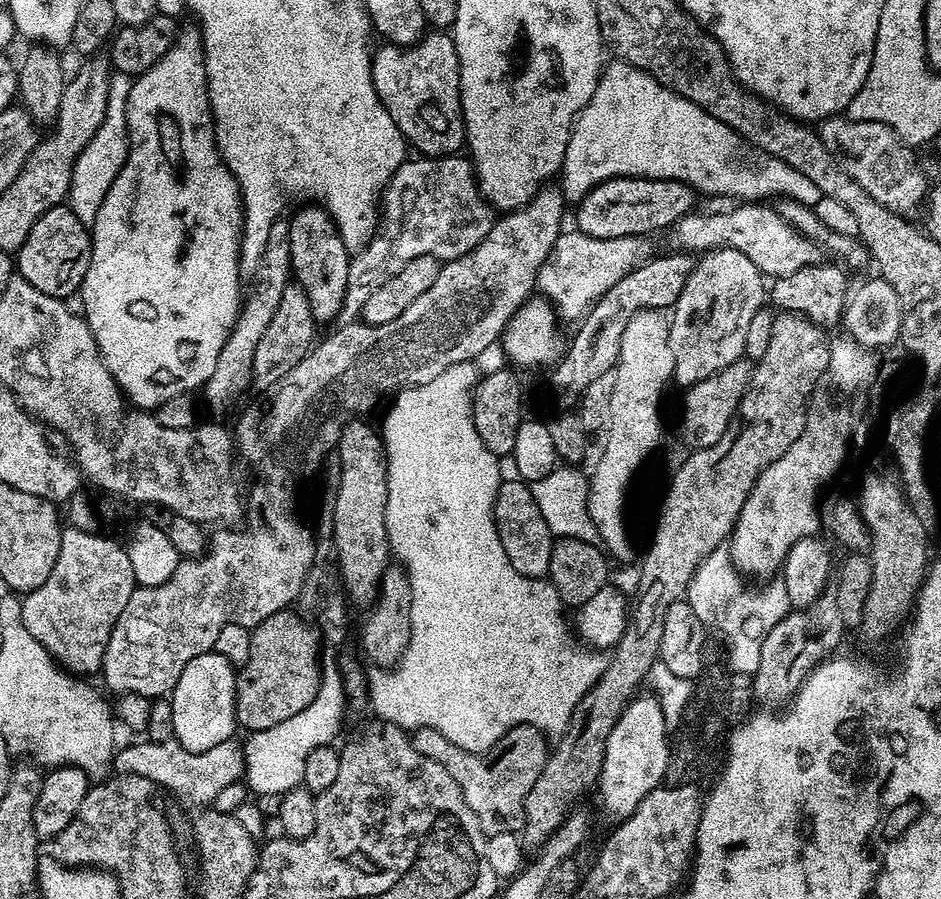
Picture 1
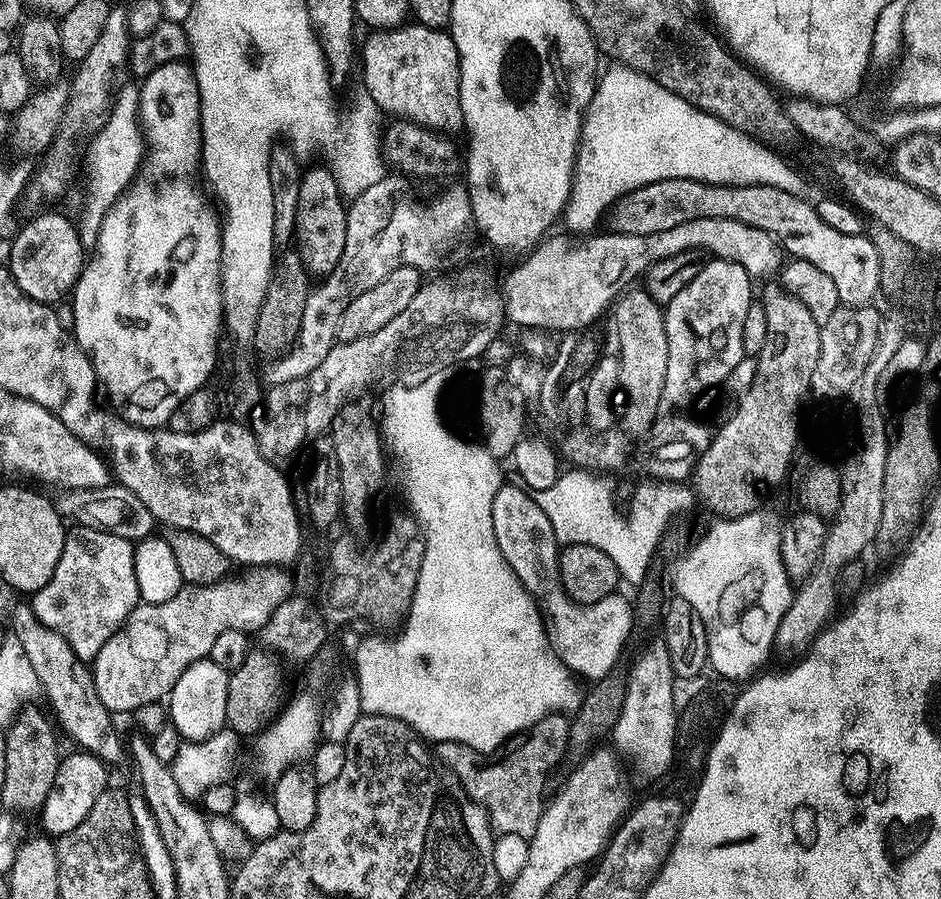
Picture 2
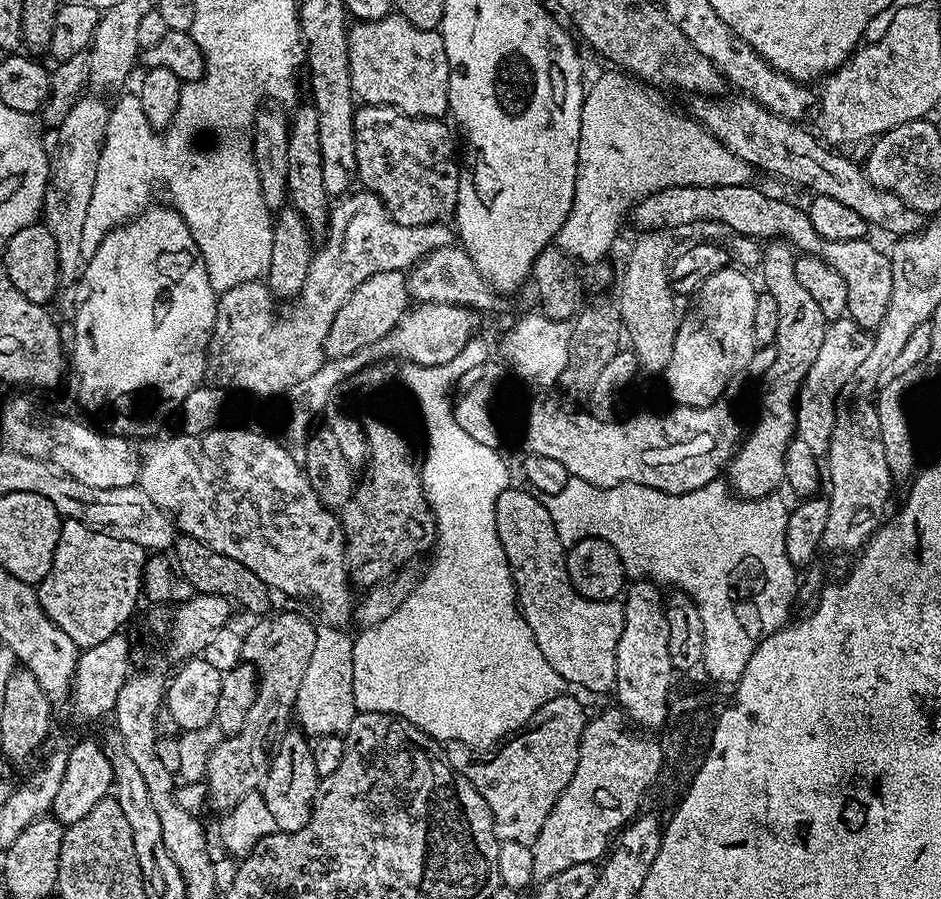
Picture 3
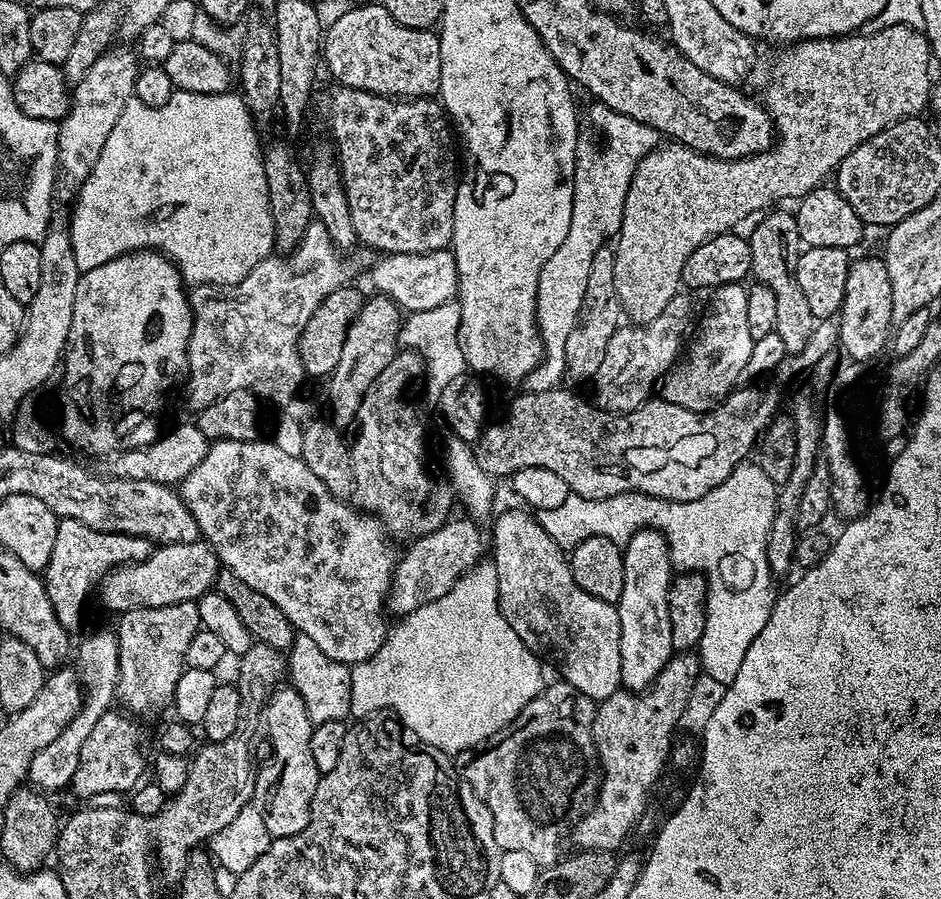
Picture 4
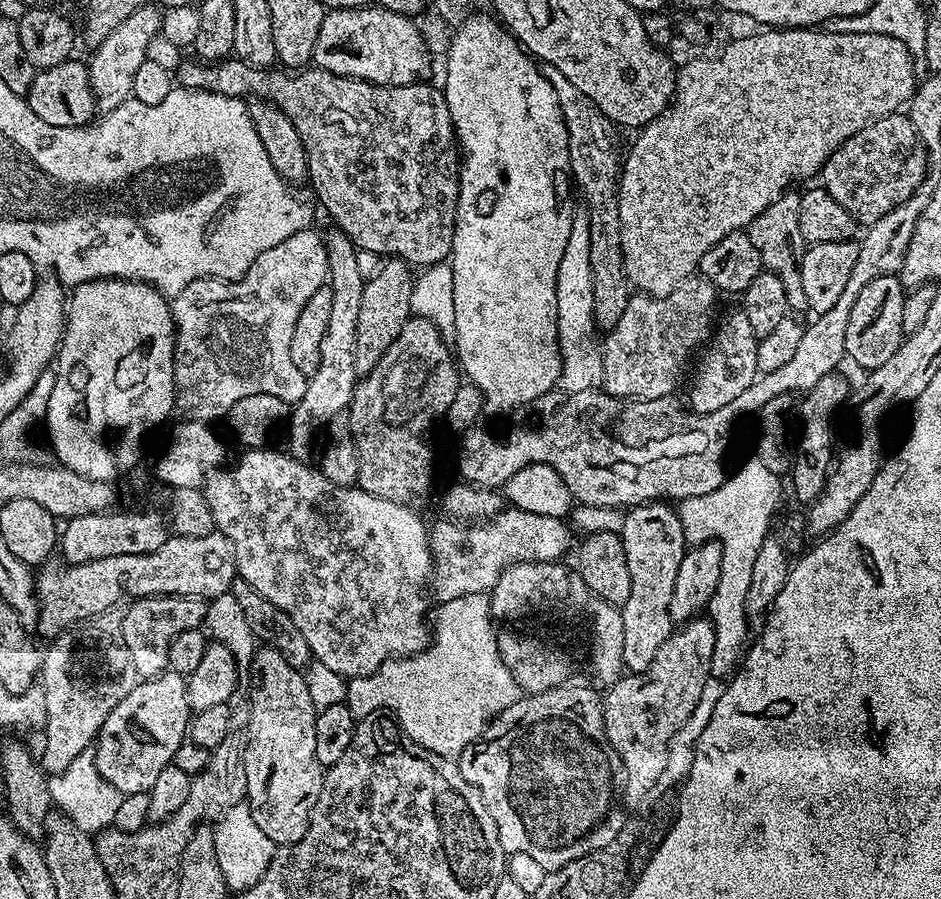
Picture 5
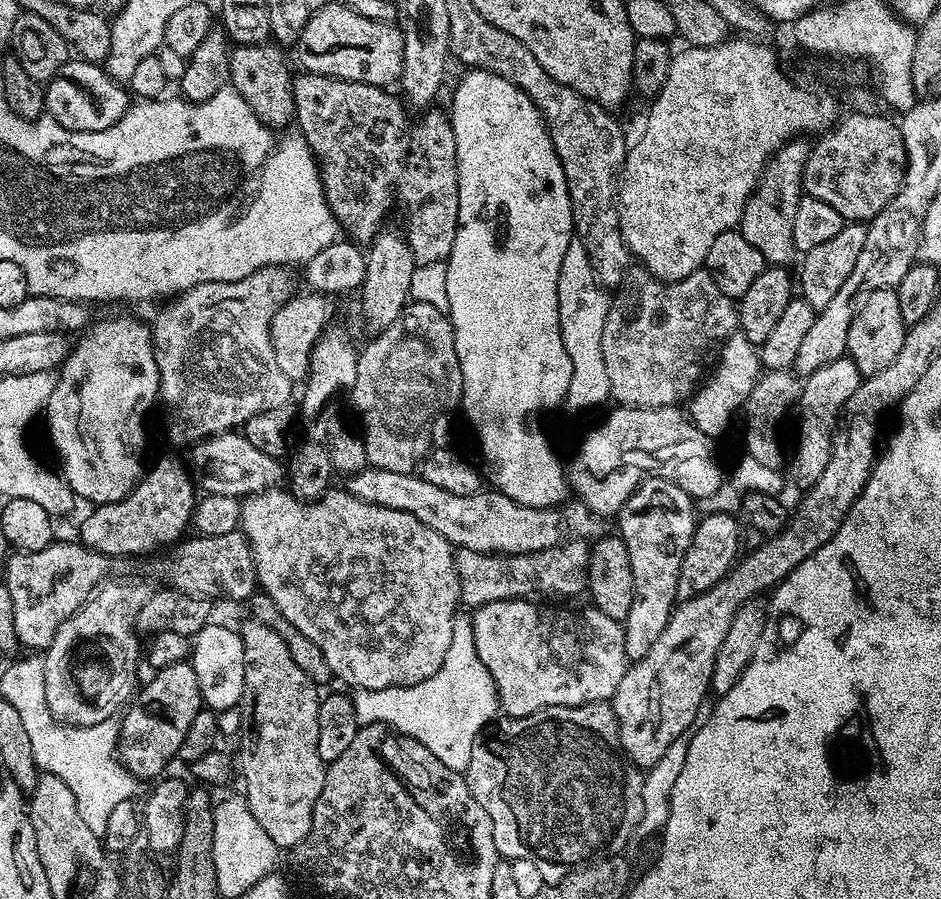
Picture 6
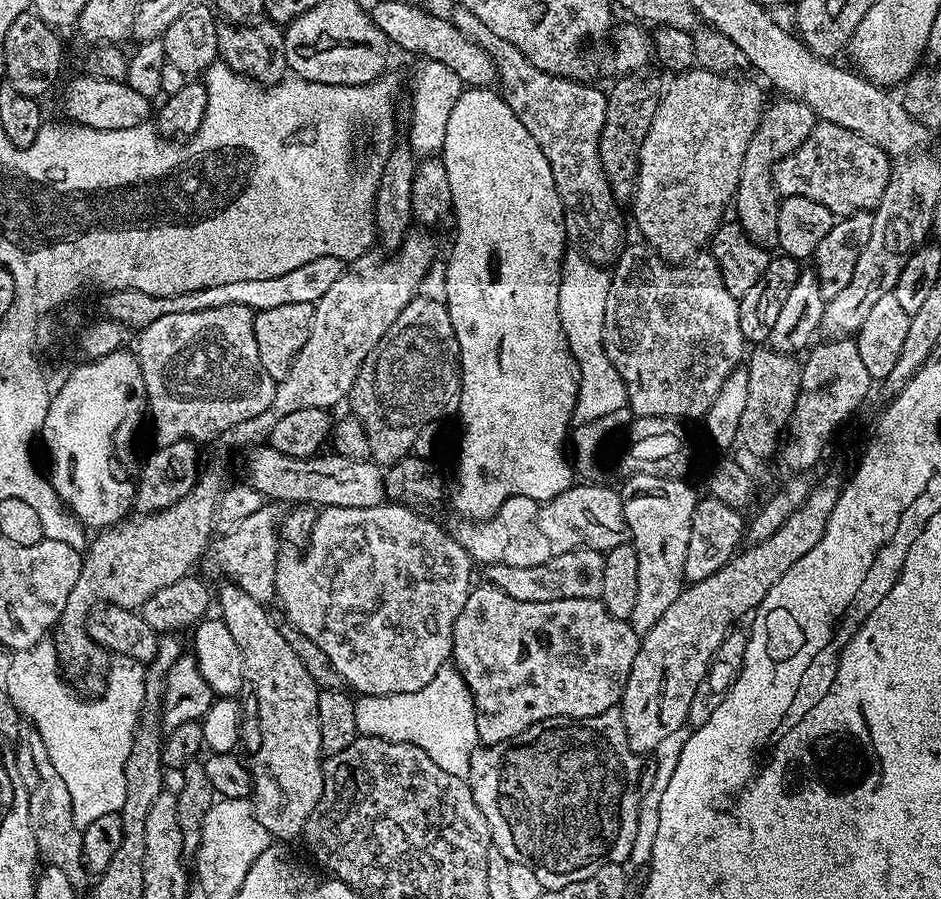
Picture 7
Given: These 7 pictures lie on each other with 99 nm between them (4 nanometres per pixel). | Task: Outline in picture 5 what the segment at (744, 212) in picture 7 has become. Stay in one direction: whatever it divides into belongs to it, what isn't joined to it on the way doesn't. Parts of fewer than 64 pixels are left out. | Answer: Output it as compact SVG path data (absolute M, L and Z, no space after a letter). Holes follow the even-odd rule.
M789 190L780 199L770 202L758 218L749 224L746 231L750 242L754 242L754 250L758 250L763 271L772 272L782 278L782 287L786 290L786 302L793 313L800 314L807 309L806 293L802 291L802 274L798 250L805 247L802 230L798 230L798 210L800 209L801 193ZM797 248L797 252L796 252Z

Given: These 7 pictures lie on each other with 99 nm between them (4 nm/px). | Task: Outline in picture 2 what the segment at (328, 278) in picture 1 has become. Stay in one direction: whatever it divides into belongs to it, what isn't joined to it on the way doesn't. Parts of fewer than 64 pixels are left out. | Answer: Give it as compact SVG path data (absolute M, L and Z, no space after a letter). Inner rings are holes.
M327 167L312 168L303 173L298 186L298 210L296 211L295 251L299 252L304 269L313 277L327 277L334 268L339 268L342 250L346 246L348 213L345 197L340 195L336 179Z

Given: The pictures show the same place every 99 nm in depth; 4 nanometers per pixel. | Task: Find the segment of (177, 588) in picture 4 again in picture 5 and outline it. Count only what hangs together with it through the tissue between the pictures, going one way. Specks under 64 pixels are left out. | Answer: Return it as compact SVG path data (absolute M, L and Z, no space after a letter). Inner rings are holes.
M215 530L202 538L173 535L165 544L158 546L158 550L146 554L122 554L98 558L85 564L52 563L45 563L34 576L36 599L40 605L38 632L47 638L59 636L65 628L71 628L82 620L111 613L115 604L123 605L125 601L131 602L146 596L199 596L201 600L209 602L227 593L238 577L234 550L228 539Z

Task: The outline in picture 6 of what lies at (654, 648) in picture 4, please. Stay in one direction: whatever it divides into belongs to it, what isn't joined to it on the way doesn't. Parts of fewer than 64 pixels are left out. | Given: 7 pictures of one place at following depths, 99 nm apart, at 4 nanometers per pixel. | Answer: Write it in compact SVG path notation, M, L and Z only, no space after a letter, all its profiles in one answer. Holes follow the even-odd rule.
M656 474L641 480L630 498L619 505L618 535L626 542L626 550L630 550L630 570L634 570L636 591L630 614L622 622L629 661L646 658L650 646L654 646L662 630L666 630L666 622L677 603L678 574L692 535L696 533L698 519L697 513L692 513L691 498L675 481Z

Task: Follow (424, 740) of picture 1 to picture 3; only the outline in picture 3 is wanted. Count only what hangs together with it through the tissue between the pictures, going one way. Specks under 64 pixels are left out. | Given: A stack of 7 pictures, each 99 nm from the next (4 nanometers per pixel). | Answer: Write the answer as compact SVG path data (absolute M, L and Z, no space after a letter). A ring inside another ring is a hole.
M568 695L550 698L525 727L487 754L477 755L480 756L477 760L472 757L475 756L473 749L466 742L449 740L443 745L443 755L453 772L466 777L478 794L482 794L486 806L492 811L496 839L501 842L509 840L531 846L570 778L574 778L586 715L583 706Z

